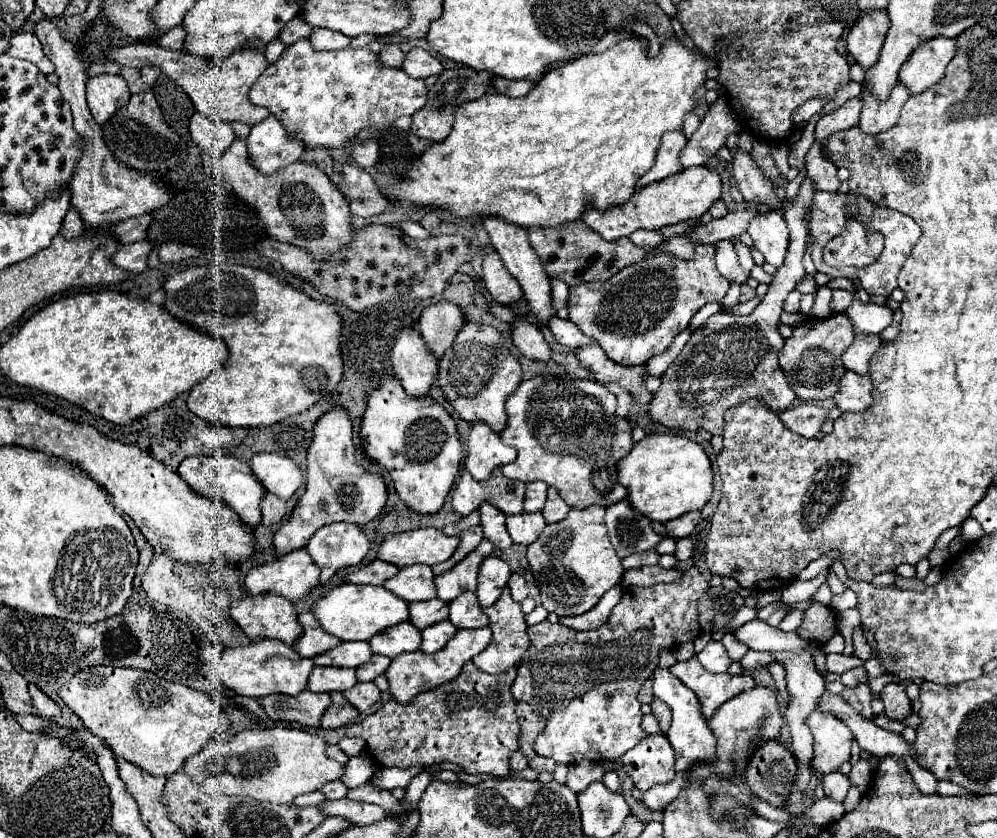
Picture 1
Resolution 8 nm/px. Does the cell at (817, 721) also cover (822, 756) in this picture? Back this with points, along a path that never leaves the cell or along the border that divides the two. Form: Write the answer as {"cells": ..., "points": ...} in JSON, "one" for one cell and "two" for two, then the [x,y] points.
{"cells":"one","points":[[828,739]]}

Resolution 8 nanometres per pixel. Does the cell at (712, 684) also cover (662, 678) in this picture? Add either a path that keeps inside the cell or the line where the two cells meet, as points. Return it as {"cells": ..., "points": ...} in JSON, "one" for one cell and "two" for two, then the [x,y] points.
{"cells":"two","points":[[676,662],[673,666],[670,666],[671,673],[678,680],[681,680],[683,685],[686,685],[695,693],[700,705],[701,715],[707,720]]}

